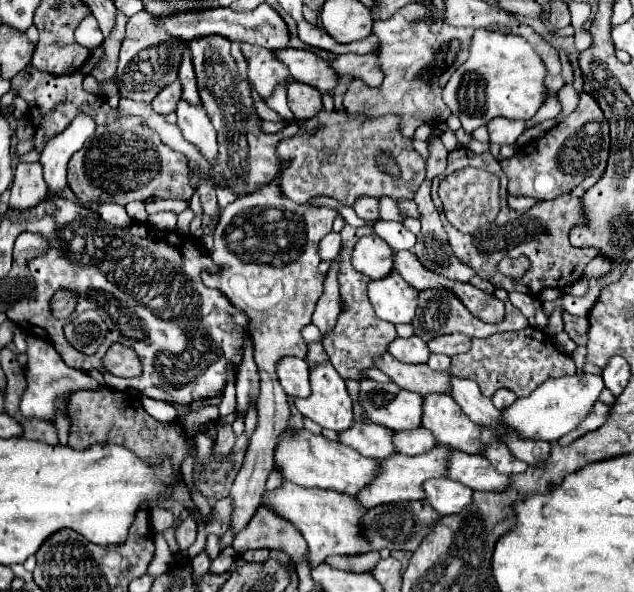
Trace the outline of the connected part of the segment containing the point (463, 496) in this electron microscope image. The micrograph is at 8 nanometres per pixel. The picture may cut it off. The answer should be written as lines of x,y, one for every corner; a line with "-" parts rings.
446,477
428,479
424,481
422,489
424,489
424,499
440,515
460,513
472,501
472,491
466,485
454,483
452,479
446,479

